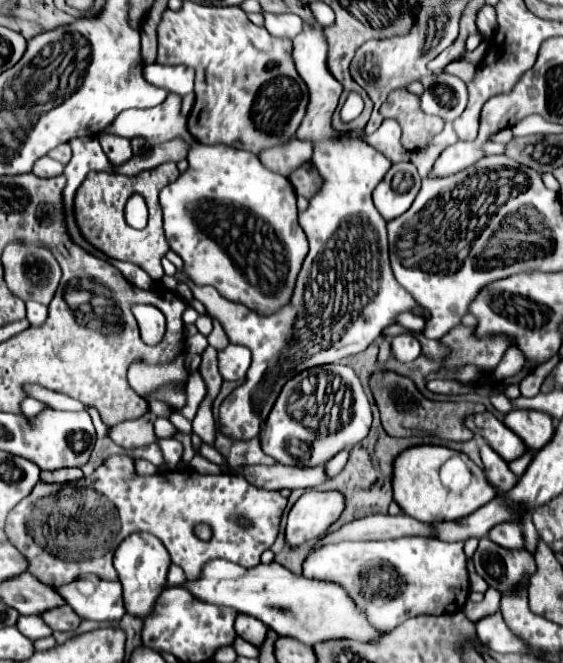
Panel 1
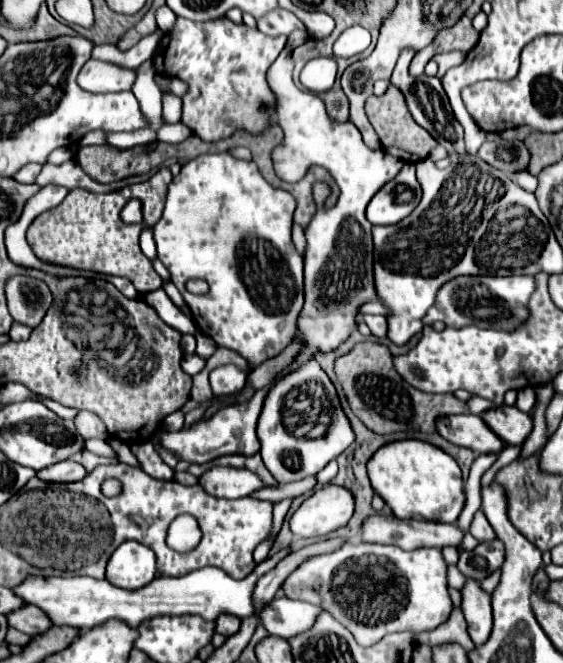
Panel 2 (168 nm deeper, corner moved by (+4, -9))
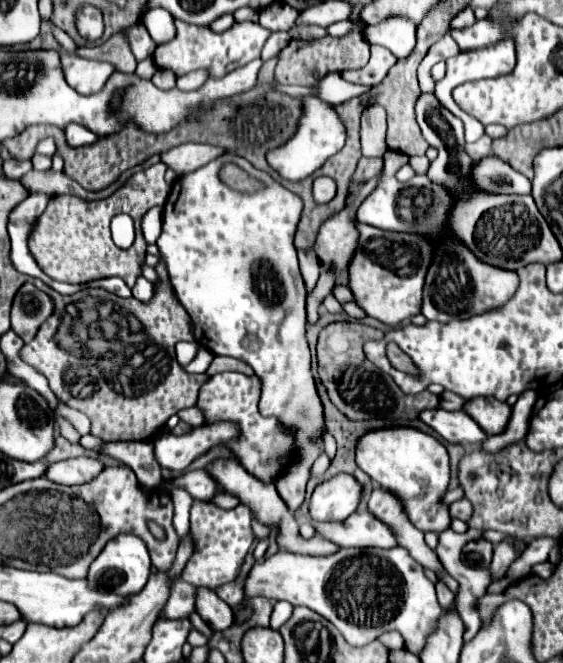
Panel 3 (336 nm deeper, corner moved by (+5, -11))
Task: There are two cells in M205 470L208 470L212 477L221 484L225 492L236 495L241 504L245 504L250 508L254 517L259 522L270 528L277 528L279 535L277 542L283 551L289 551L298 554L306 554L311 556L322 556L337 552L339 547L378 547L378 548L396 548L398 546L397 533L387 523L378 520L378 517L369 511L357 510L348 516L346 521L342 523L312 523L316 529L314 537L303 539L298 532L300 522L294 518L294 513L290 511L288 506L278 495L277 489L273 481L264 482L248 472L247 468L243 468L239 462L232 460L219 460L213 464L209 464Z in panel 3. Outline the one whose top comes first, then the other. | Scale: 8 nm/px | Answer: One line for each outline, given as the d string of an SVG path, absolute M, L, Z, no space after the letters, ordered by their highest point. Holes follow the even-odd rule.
M217 459L213 464L209 464L205 470L212 474L212 477L217 480L218 484L221 484L225 492L236 495L241 504L248 506L260 523L262 522L270 528L278 529L277 542L283 551L311 556L322 556L338 551L337 544L333 544L333 542L321 535L316 534L308 540L301 537L298 532L300 522L296 521L294 513L290 511L280 495L278 495L273 481L264 482L258 479L257 476L253 476L248 472L247 468L243 468L239 462L232 460Z
M357 510L342 523L312 523L316 534L338 547L396 548L397 533L369 511Z

